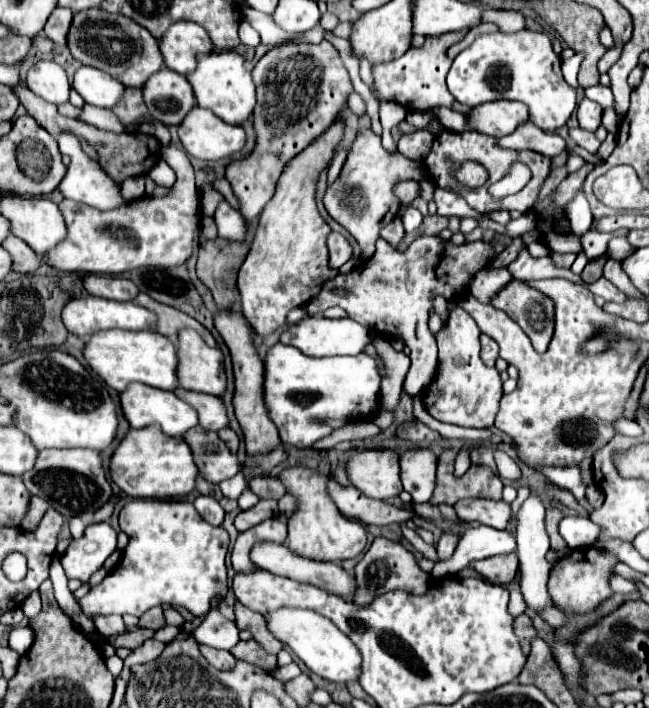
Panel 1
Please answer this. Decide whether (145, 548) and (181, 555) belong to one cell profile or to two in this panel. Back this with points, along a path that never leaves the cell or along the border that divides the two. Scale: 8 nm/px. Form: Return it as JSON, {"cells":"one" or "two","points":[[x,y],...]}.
{"cells":"one","points":[[163,547]]}

